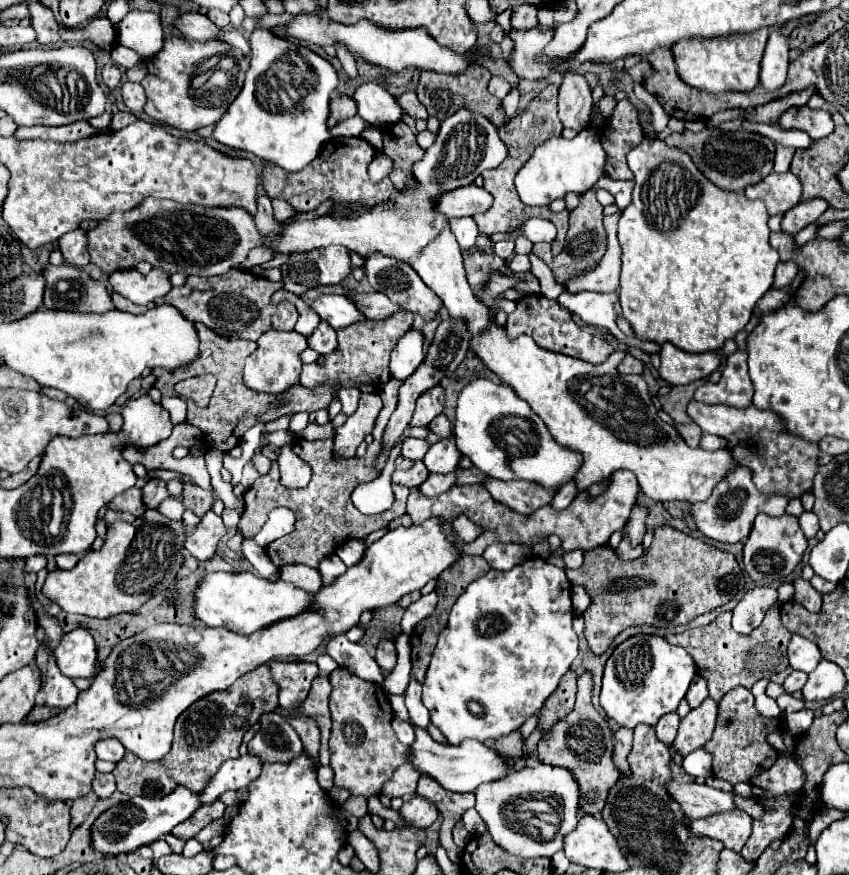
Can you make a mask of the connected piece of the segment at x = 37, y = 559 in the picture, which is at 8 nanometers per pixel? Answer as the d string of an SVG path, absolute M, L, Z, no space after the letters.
M36 555L26 559L24 572L28 574L30 572L38 572L41 569L44 569L47 565L47 559L45 556Z

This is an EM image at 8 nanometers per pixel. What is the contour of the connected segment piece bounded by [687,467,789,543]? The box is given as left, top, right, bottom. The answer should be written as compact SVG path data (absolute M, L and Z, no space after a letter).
M737 467L737 469L733 469L733 473L727 473L723 477L723 481L717 483L717 487L713 489L709 499L705 499L701 503L689 503L687 513L691 515L697 531L703 533L705 537L721 541L721 543L739 543L739 541L747 539L753 519L759 513L783 515L787 503L789 503L789 499L781 497L781 495L765 497L765 493L757 491L757 487L753 485L751 471L747 467Z

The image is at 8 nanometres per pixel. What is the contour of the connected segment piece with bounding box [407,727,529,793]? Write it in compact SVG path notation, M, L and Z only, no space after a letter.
M413 727L413 729L415 729L415 741L413 741L413 745L409 745L407 761L421 775L433 777L435 781L441 783L443 789L449 789L449 791L459 791L459 793L475 791L481 783L497 781L497 779L505 777L511 769L523 767L529 763L527 757L519 757L517 761L513 761L513 767L511 767L493 749L485 747L479 741L461 741L459 745L441 745L441 743L435 743L425 729L417 729L417 727Z

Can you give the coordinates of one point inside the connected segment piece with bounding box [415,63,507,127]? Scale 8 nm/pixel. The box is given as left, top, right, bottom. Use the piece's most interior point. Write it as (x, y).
(442, 95)

